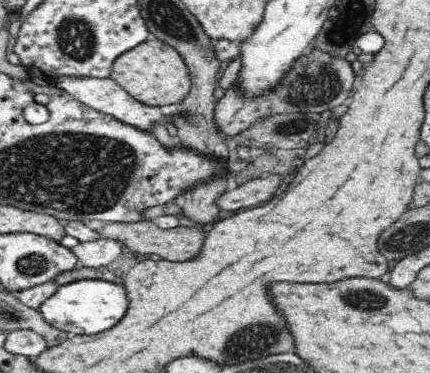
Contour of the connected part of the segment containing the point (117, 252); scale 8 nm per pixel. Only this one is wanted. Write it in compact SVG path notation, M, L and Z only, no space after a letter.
M113 239L81 241L71 248L80 266L99 268L123 256L125 248Z

